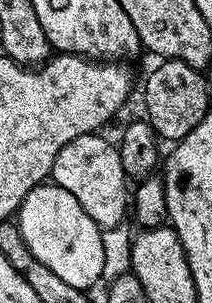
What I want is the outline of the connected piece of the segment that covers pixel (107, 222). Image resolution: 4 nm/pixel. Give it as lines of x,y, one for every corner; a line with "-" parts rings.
100,133
84,134
71,140
71,144
64,146
59,156
55,156
51,178
79,200
84,212
91,216
95,224
108,228
122,225
126,221
131,198
127,190
125,194
127,179
117,146
101,137

